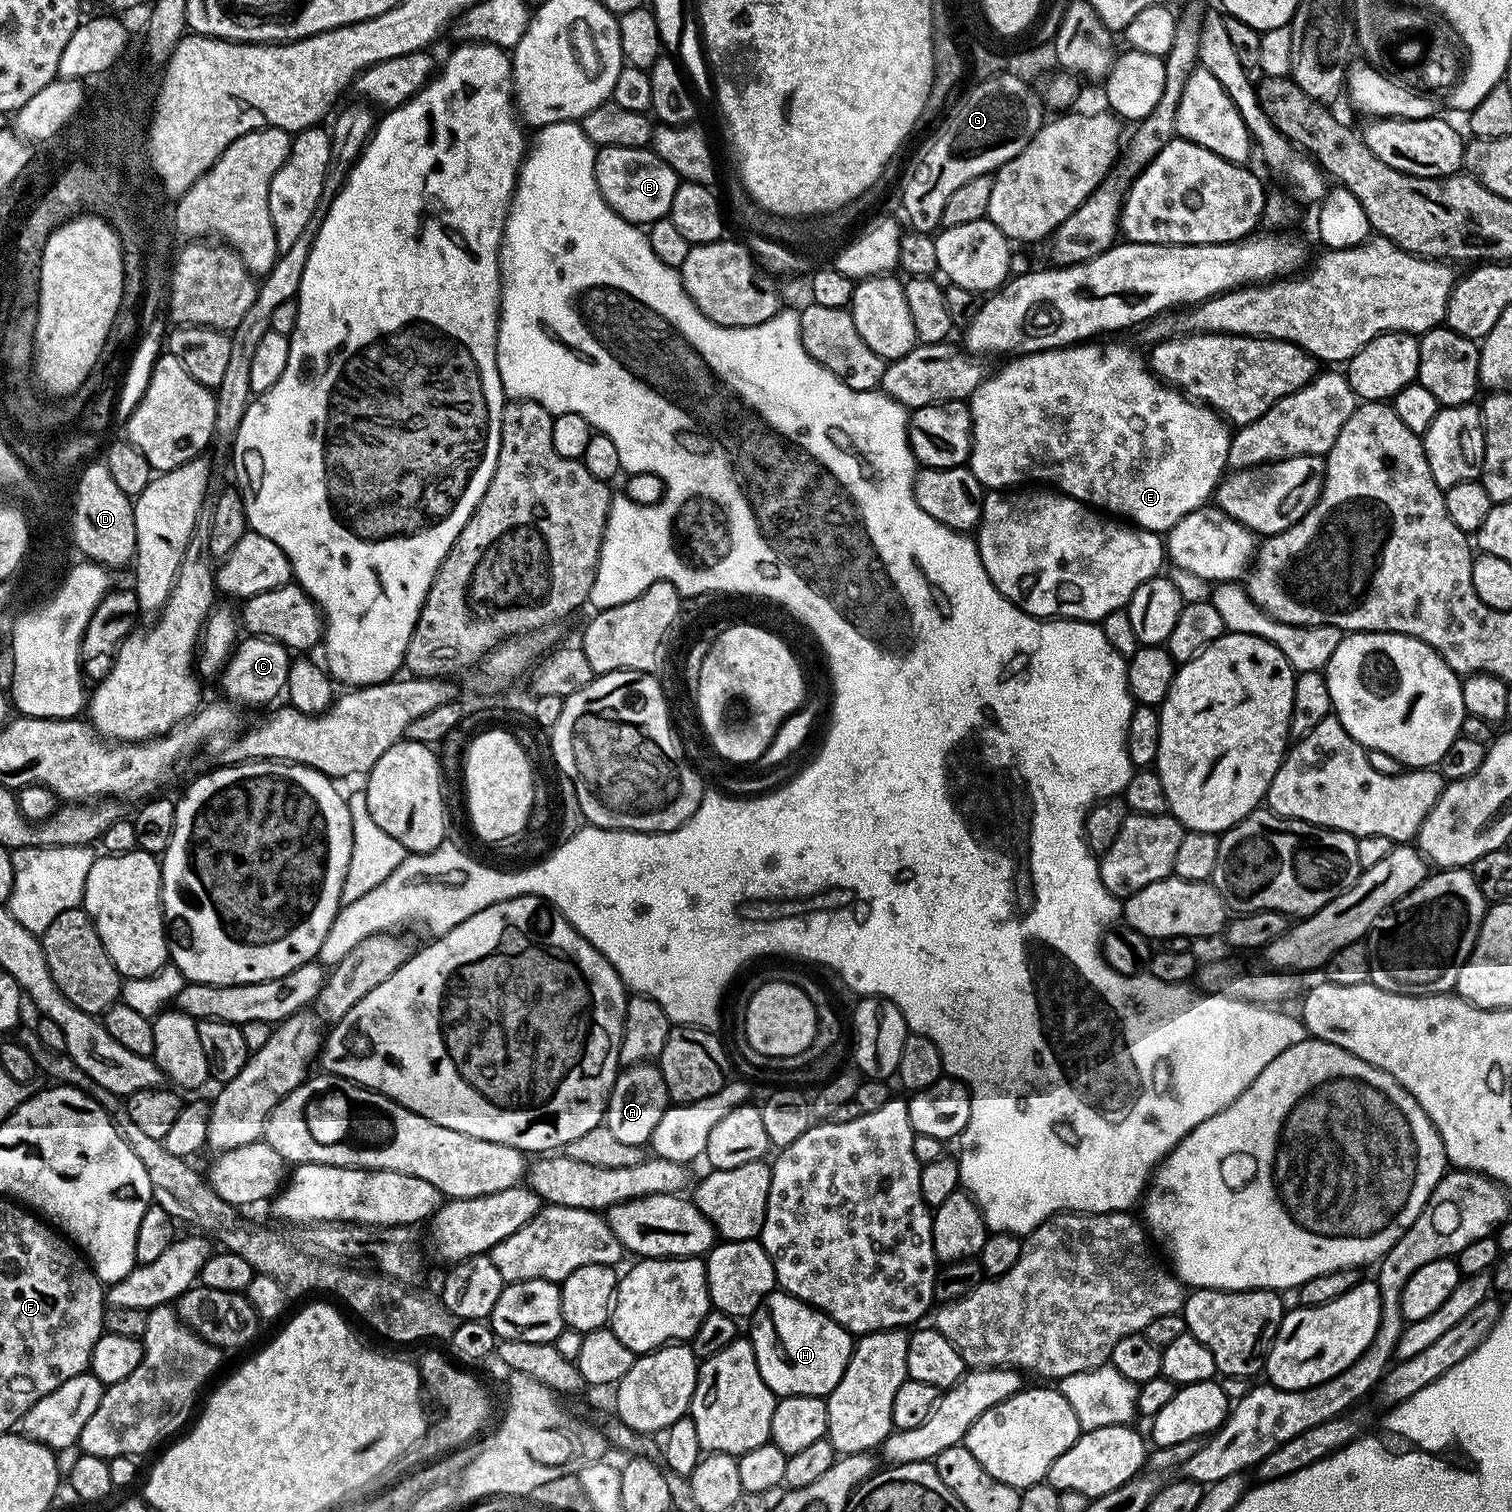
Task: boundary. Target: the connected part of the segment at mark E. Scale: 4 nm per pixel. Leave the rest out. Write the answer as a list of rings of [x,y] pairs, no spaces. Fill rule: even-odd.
[[[1081,342],[1071,345],[1067,348],[1051,348],[1045,352],[1030,352],[1022,356],[1009,359],[1008,364],[1001,372],[996,372],[989,375],[976,389],[972,392],[970,399],[967,401],[968,409],[970,410],[970,418],[972,419],[972,449],[968,455],[967,467],[972,469],[974,478],[978,478],[978,482],[984,485],[988,490],[1008,490],[1013,486],[1024,486],[1027,480],[1049,480],[1049,485],[1055,486],[1059,491],[1066,496],[1073,496],[1075,500],[1081,500],[1083,504],[1087,504],[1096,510],[1103,510],[1105,513],[1111,514],[1116,518],[1123,518],[1125,521],[1131,522],[1135,527],[1145,528],[1148,532],[1157,534],[1167,534],[1180,519],[1186,514],[1190,514],[1194,510],[1205,507],[1213,499],[1217,484],[1220,483],[1228,468],[1228,455],[1230,454],[1230,442],[1233,438],[1233,433],[1230,431],[1229,425],[1226,423],[1220,413],[1215,412],[1207,404],[1199,403],[1195,400],[1188,399],[1183,392],[1167,385],[1163,380],[1160,380],[1152,373],[1152,369],[1148,367],[1145,357],[1139,356],[1134,349],[1128,344],[1098,344],[1102,342]]]

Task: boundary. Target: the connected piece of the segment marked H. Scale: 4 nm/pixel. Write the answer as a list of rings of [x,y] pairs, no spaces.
[[[773,1290],[752,1313],[750,1323],[750,1339],[758,1358],[758,1370],[777,1397],[827,1397],[834,1386],[838,1386],[852,1357],[854,1336],[825,1312],[802,1303],[789,1292]]]

